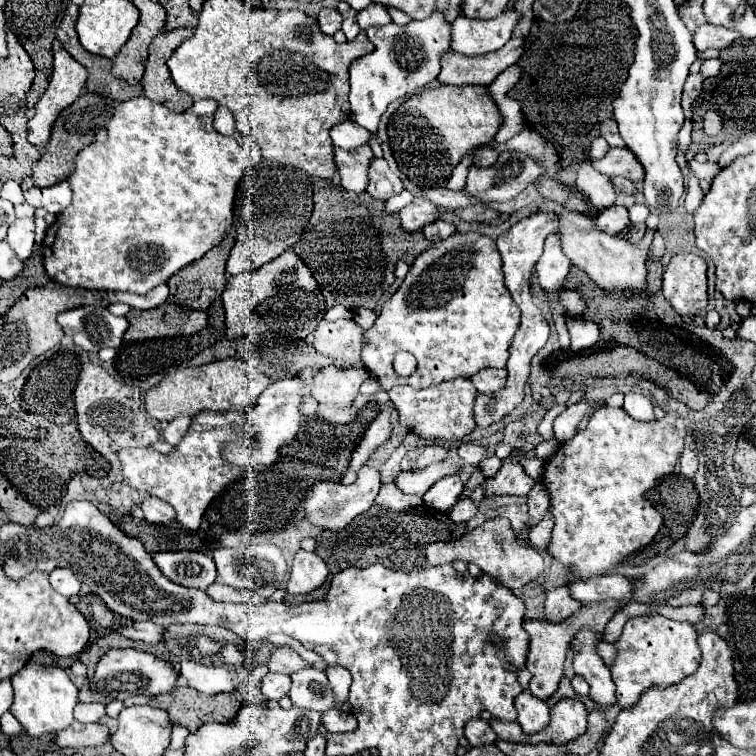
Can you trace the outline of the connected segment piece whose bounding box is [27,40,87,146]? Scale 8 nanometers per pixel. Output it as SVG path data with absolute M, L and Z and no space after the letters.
M59 40L53 42L53 58L55 58L55 62L53 62L53 76L51 76L51 80L49 80L49 86L47 86L45 94L41 96L41 100L39 100L37 106L35 106L35 116L27 122L27 128L29 128L29 130L27 130L27 140L29 140L31 144L35 144L35 146L45 146L45 144L47 144L49 134L51 134L51 126L55 124L57 116L59 116L71 102L75 102L75 100L79 98L79 94L81 94L81 90L83 90L83 86L85 86L85 80L87 80L87 70L63 50L63 46L61 46Z

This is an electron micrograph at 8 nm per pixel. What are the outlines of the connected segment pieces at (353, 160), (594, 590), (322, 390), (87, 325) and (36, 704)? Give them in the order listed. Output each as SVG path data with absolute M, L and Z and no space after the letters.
M363 144L353 150L343 150L333 146L333 160L341 174L341 186L349 192L361 194L367 188L367 166L373 158L369 144Z
M603 574L589 580L579 580L571 588L571 596L579 602L605 602L607 598L619 598L631 602L631 578L621 574Z
M321 368L311 386L311 394L319 403L318 418L341 425L351 422L355 418L351 402L367 378L369 372L365 368Z
M79 306L57 316L59 326L85 352L99 352L101 348L119 348L129 326L127 318L113 316L103 306Z
M29 662L11 678L15 688L15 700L11 706L11 714L25 726L29 736L43 736L43 734L57 734L75 722L73 708L79 702L79 688L71 682L65 670L57 666L41 666Z

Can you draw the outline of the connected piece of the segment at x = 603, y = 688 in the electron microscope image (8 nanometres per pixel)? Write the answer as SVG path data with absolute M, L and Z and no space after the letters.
M581 628L575 634L571 642L571 650L575 652L573 670L591 684L591 698L601 706L607 706L615 702L615 684L603 658L597 654L599 642L601 634L591 628Z

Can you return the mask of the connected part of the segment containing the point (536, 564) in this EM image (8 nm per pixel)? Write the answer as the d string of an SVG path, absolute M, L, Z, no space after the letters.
M507 518L485 520L483 524L479 524L477 528L473 528L471 532L463 534L457 540L429 544L427 546L427 560L429 560L431 566L447 564L447 562L453 562L453 560L473 562L483 572L497 578L509 590L519 590L519 588L523 588L525 584L533 582L535 578L539 578L543 574L543 556L541 556L541 552L537 548L521 544Z

